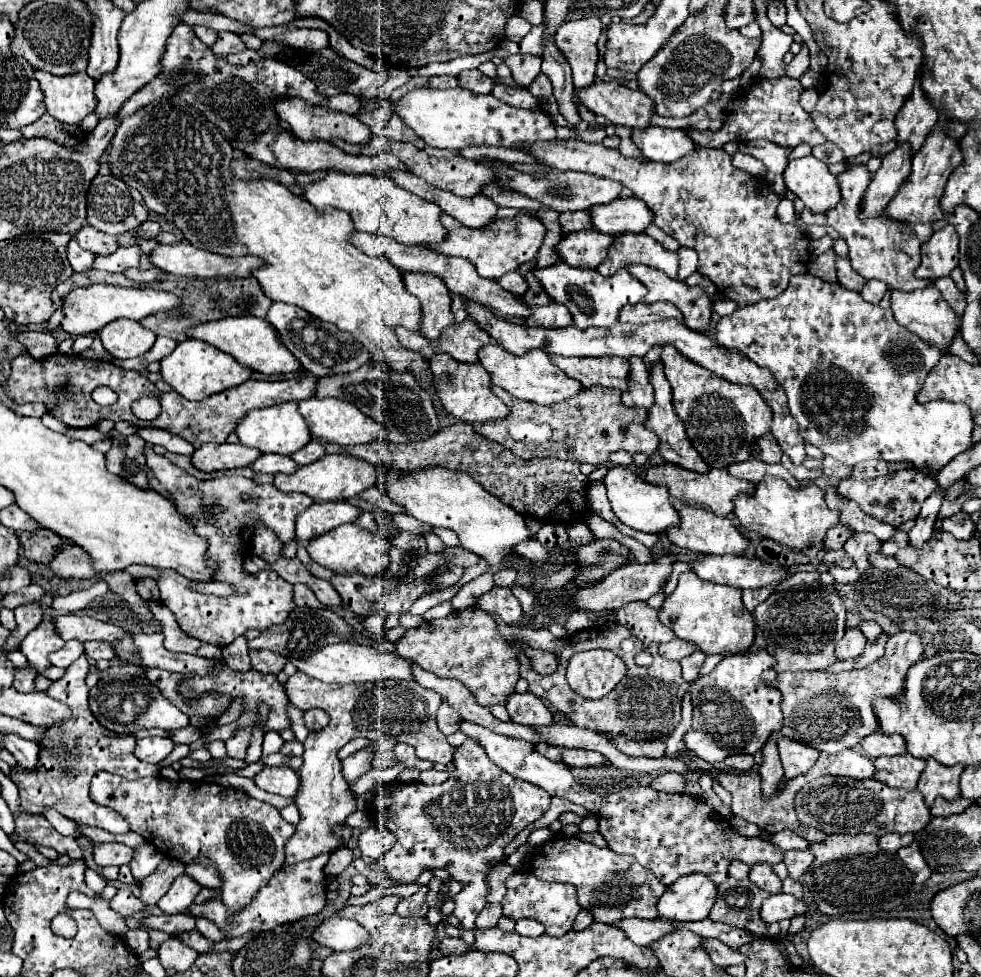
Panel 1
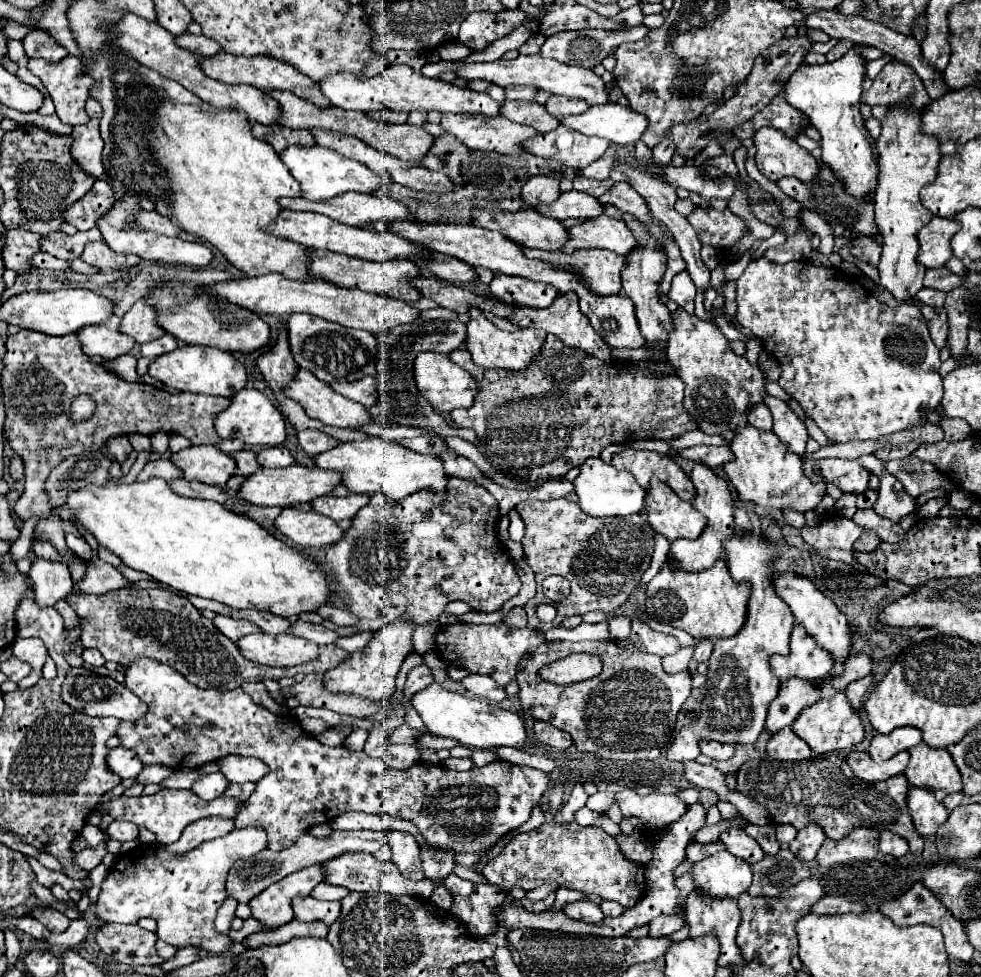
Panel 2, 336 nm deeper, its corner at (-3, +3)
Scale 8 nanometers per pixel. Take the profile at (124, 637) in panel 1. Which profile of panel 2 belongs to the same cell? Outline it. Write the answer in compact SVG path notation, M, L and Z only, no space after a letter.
M138 657L134 659L128 667L126 667L126 681L124 685L136 693L142 701L148 703L148 713L134 722L121 722L118 727L118 735L122 737L122 745L128 747L128 749L134 749L136 755L144 761L144 765L154 765L154 763L162 763L162 765L168 765L172 769L184 769L184 767L202 767L204 763L208 761L216 761L216 759L222 759L226 755L250 755L250 757L256 757L260 761L264 761L268 767L270 767L270 773L258 781L256 785L256 791L250 795L252 797L252 805L246 805L240 815L236 817L234 821L234 829L244 829L244 827L260 827L268 833L268 849L272 851L282 851L286 847L290 847L304 831L308 831L312 825L316 823L324 823L324 817L326 819L334 819L346 811L364 811L364 813L384 813L384 815L390 815L390 817L400 817L400 819L408 819L408 821L414 821L414 825L418 827L424 843L432 849L440 849L440 851L452 851L452 853L484 853L488 849L492 849L496 845L496 841L500 837L504 837L508 831L512 829L518 829L520 825L524 825L530 815L532 815L532 809L538 805L538 801L542 799L542 795L548 791L548 785L550 785L550 779L546 773L542 771L536 771L532 767L520 767L520 765L512 765L512 763L506 763L506 761L492 761L484 767L472 767L470 771L464 771L464 773L458 773L458 771L452 771L452 769L446 769L442 765L426 765L426 763L420 763L420 765L414 765L410 767L408 771L396 771L392 767L388 767L382 759L374 759L374 757L368 757L366 753L352 753L348 751L344 745L340 747L324 747L320 745L314 737L310 737L310 733L304 733L304 729L300 727L300 723L292 717L284 719L280 715L274 715L266 709L262 709L260 705L256 705L250 695L246 695L242 689L232 689L232 691L216 691L216 689L196 689L196 685L188 683L180 673L176 673L176 669L168 667L168 665L162 665L160 661L152 661L152 659L146 659L146 657Z

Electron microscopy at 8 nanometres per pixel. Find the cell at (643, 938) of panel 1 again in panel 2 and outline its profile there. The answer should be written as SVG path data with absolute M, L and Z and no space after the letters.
M576 901L576 903L570 903L564 907L564 913L570 917L570 919L578 919L578 921L584 921L584 923L594 923L598 925L600 921L604 921L604 913L600 911L600 907L596 903L590 903L590 901Z

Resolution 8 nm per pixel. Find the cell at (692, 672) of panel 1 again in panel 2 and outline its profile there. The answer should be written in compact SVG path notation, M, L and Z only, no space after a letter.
M710 639L708 641L698 641L698 645L694 649L694 661L698 661L698 663L708 661L710 653L712 653L712 647L714 647L714 643Z

